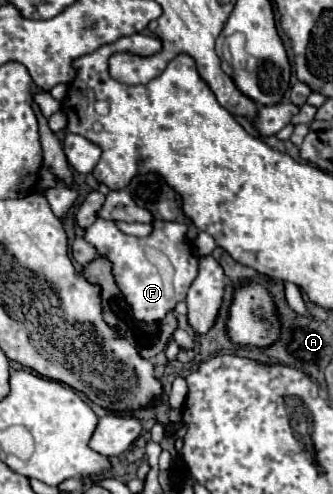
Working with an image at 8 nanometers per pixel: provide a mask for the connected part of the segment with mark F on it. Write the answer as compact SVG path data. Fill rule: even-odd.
M96 219L90 229L86 229L84 239L96 249L100 257L106 257L112 265L114 281L128 301L134 319L138 323L154 325L160 323L166 313L170 313L176 303L186 299L186 291L198 273L198 255L192 253L192 247L186 239L188 227L184 223L168 223L160 221L160 229L154 229L148 237L132 237L124 235L114 221ZM148 251L162 253L162 267L148 257Z

